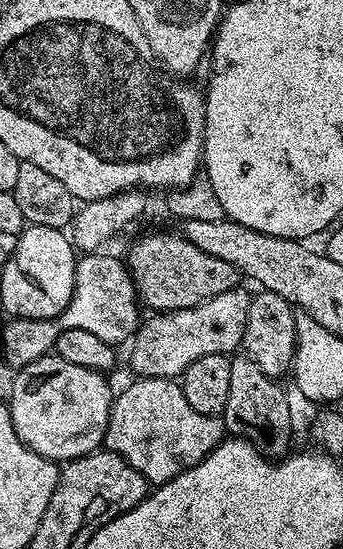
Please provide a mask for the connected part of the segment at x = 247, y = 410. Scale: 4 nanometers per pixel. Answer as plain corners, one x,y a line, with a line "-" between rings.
237,357
231,361
231,384
223,415
225,429
230,435
249,442
266,459
280,459
290,453
289,441
295,430
295,423
291,420
291,398
281,391
280,381
269,378
265,372
260,371
255,360

